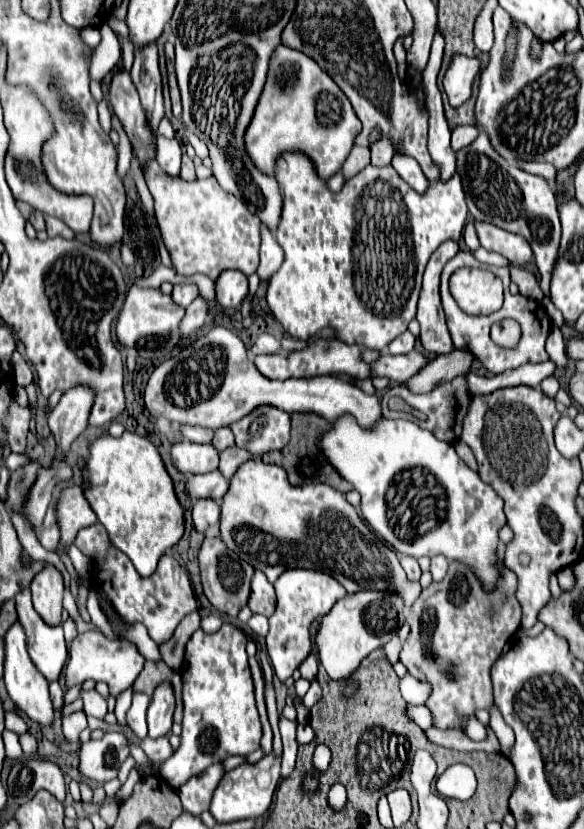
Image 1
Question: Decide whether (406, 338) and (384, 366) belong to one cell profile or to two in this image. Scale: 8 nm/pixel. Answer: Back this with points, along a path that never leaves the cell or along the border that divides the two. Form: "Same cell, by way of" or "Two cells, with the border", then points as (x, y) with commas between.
Two cells, with the border (388, 350), (389, 353), (393, 355), (409, 354), (410, 352), (413, 352), (415, 350)

